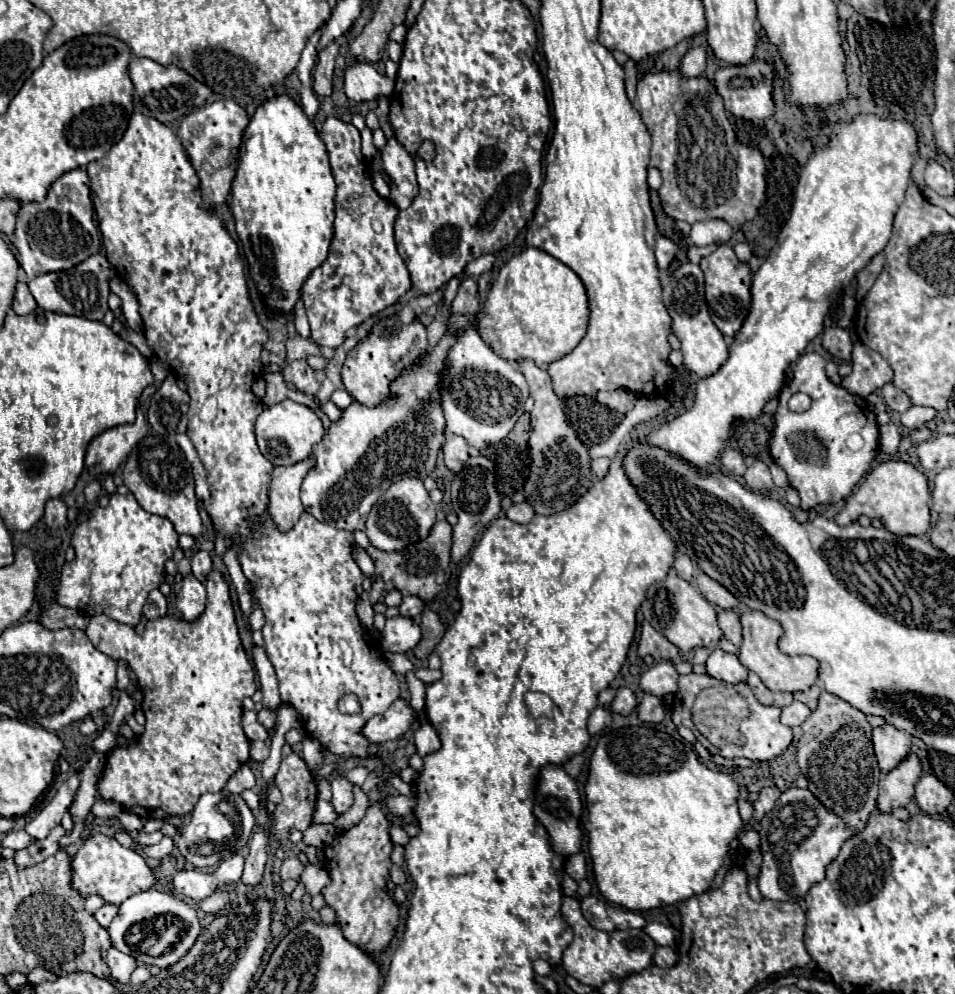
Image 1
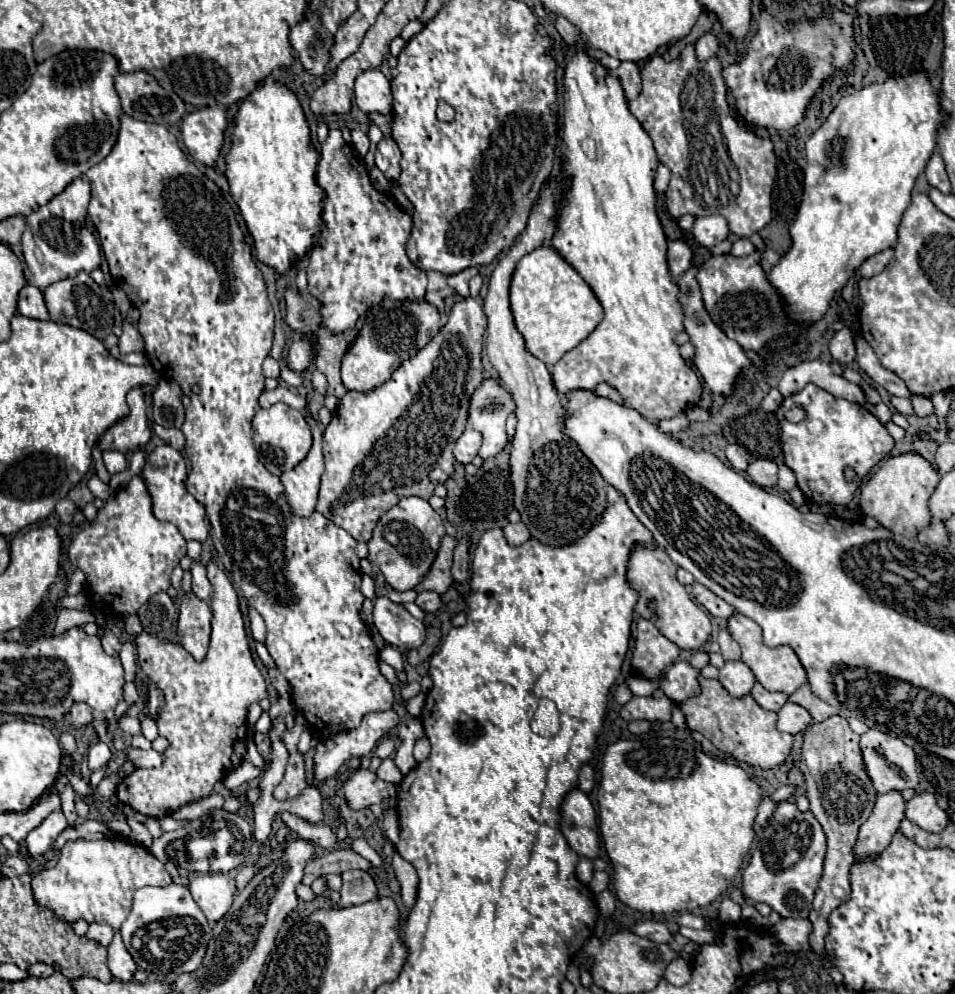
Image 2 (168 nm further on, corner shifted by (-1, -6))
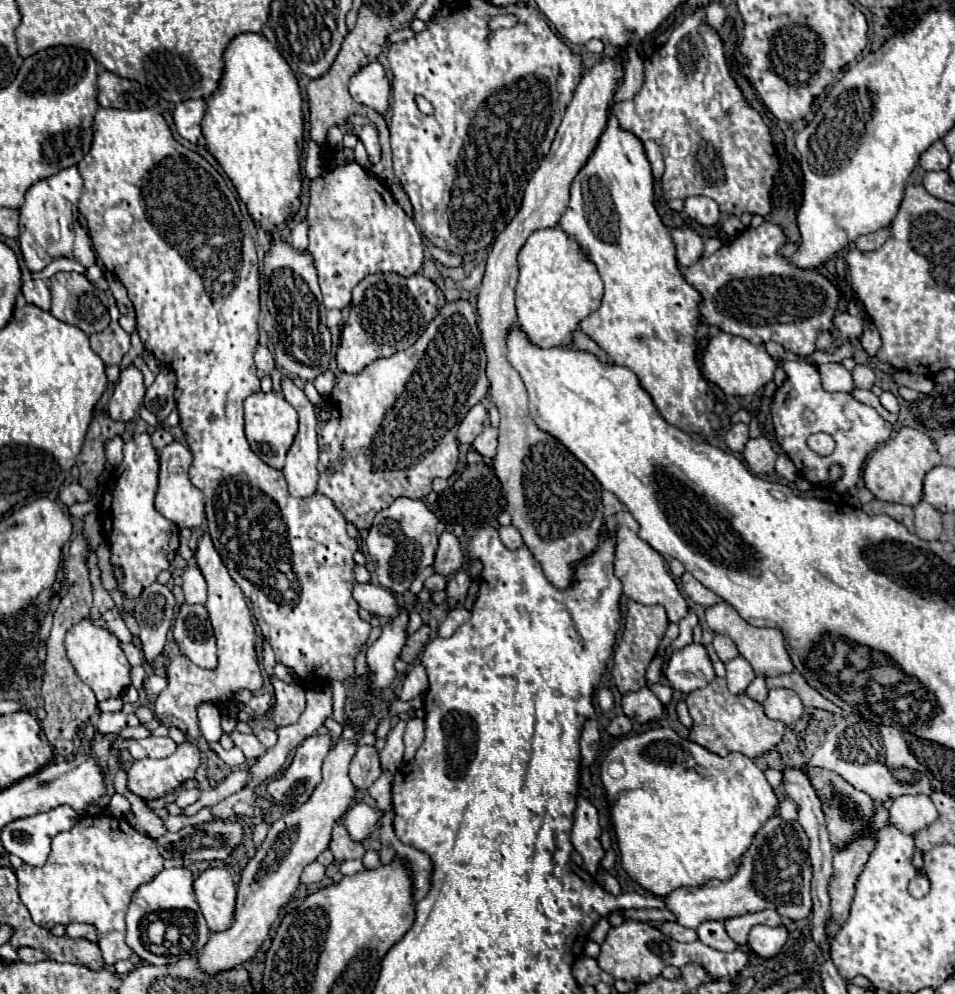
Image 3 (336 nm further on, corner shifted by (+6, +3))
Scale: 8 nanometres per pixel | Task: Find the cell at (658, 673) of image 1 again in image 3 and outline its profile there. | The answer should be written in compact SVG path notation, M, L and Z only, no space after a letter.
M696 643L686 645L684 649L672 653L666 667L666 679L670 687L680 693L702 689L714 677L716 675L714 675L714 669L704 645L696 645Z

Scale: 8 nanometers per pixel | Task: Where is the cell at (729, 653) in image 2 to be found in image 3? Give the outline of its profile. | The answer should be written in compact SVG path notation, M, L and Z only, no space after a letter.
M714 635L712 645L714 645L720 661L724 661L724 663L730 661L730 659L734 659L738 655L738 649L736 649L734 641L728 635Z

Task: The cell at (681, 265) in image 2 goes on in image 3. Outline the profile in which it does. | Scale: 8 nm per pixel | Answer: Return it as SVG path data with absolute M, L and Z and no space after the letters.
M688 226L673 228L672 239L674 239L674 245L676 245L676 259L678 259L680 269L686 269L694 261L700 259L704 241L698 233L694 233L693 229Z

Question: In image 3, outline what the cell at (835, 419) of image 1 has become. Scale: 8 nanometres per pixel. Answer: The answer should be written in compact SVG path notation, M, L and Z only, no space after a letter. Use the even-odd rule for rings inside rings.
M784 361L782 367L788 373L788 379L784 381L782 387L776 389L774 399L772 399L772 419L774 419L778 445L792 459L798 473L806 481L810 481L814 485L824 485L824 487L832 485L840 493L852 489L860 477L864 459L868 457L870 451L874 451L880 443L884 443L890 437L892 425L888 421L884 421L876 413L876 409L856 401L850 393L828 393L828 391L824 391L814 365L798 363L798 361ZM804 409L812 409L812 413L816 417L816 421L812 425L806 425L802 421ZM818 431L828 433L836 441L836 449L828 457L814 453L806 443L806 439ZM832 463L840 463L844 469L842 479L836 483L830 483L830 477L828 477L828 469Z

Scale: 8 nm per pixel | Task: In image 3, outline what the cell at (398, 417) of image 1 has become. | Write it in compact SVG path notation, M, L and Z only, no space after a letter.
M458 299L452 303L446 303L444 307L438 309L436 317L432 319L432 323L426 327L424 335L408 349L394 353L392 357L386 359L378 359L374 363L370 363L362 373L358 375L348 375L342 373L336 379L336 385L332 389L332 393L328 395L326 403L330 409L330 419L322 423L322 429L318 433L318 447L320 447L320 463L318 463L318 471L320 471L320 481L318 481L318 491L326 495L328 499L332 499L334 507L344 515L344 519L348 523L352 523L358 531L366 531L372 525L372 519L376 517L376 513L380 509L386 509L396 497L410 497L410 499L426 499L426 495L432 491L432 479L442 477L448 479L458 463L458 441L456 441L456 429L458 423L462 421L462 417L466 417L466 413L470 411L472 405L476 405L488 391L488 379L486 379L486 355L482 349L482 341L480 341L480 331L476 329L476 311L470 305L468 299Z

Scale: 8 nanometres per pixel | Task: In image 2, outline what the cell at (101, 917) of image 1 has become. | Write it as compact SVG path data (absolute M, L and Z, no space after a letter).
M91 924L85 936L99 942L99 944L103 944L103 946L109 946L109 942L113 940L113 930L107 924Z

